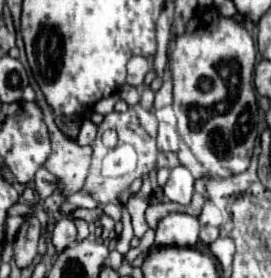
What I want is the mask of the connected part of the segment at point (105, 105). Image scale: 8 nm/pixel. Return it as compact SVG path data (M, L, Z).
M113 94L113 96L109 96L109 98L101 100L101 102L97 102L93 110L99 112L99 114L109 114L109 112L113 110L113 106L117 104L117 100L119 100L119 94Z

